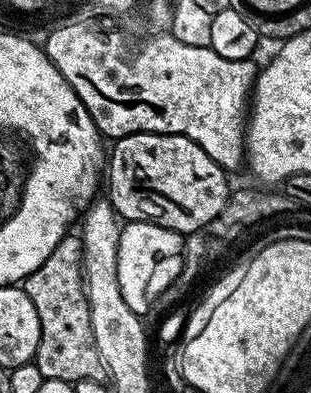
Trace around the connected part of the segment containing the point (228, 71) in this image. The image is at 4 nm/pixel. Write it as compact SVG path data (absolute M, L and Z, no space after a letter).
M63 22L53 27L45 51L53 66L61 70L65 82L77 90L77 98L85 102L85 110L89 110L100 136L108 141L114 142L138 132L184 136L197 142L197 146L201 146L201 150L205 150L217 166L225 170L242 169L245 164L249 101L257 75L256 61L221 58L221 54L211 47L188 46L186 42L177 42L177 38L169 34L155 36L152 40L144 39L142 43L135 60L119 60L119 56L115 56L115 52L111 52L99 36L91 36L91 32L83 32L83 28L69 28Z

